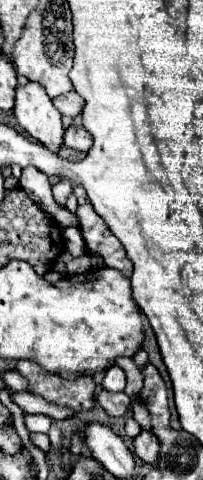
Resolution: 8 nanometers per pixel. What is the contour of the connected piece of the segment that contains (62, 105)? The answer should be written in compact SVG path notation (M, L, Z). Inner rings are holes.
M74 90L68 92L68 94L62 94L58 98L54 98L54 106L60 110L60 114L66 114L66 116L78 116L84 108L84 100L82 96L78 96Z

